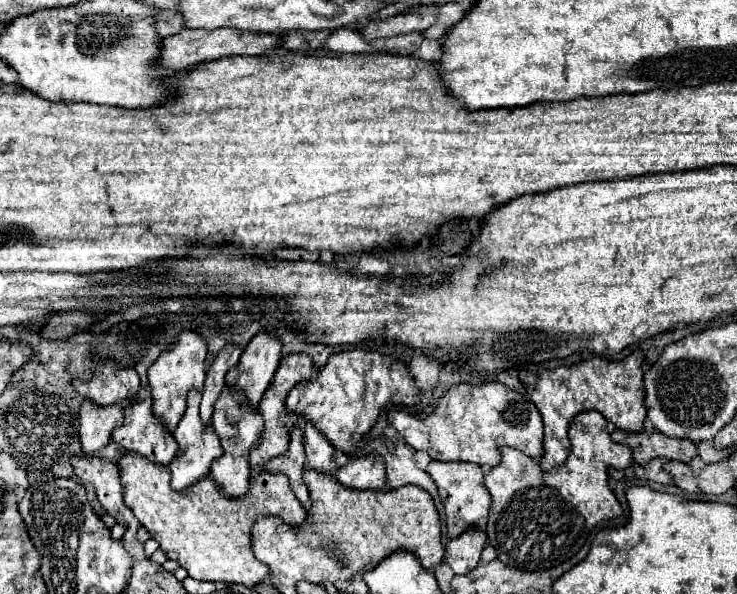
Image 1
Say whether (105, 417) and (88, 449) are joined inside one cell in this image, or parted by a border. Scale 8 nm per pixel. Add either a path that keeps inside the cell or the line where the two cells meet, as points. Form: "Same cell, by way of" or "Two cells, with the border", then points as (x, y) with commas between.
Same cell, by way of (101, 433)

